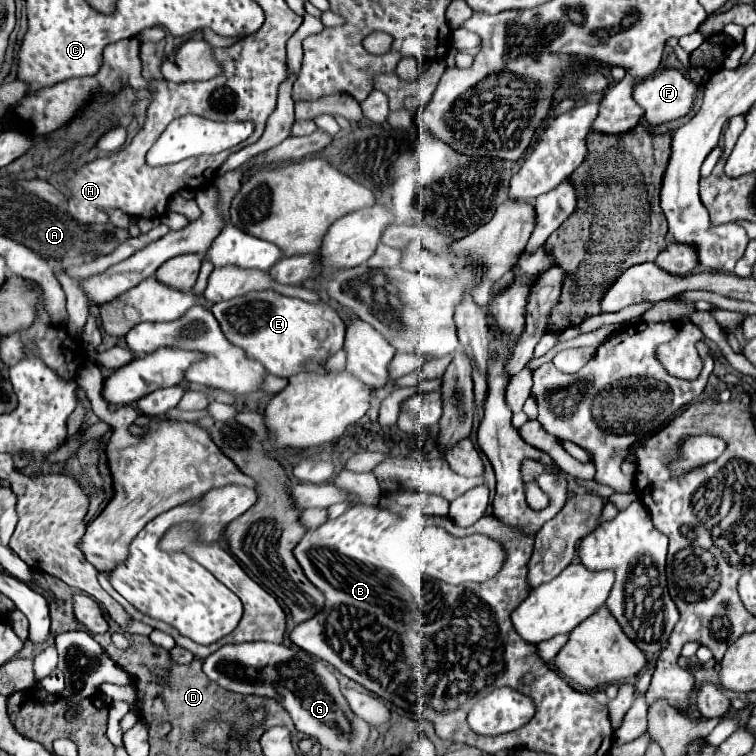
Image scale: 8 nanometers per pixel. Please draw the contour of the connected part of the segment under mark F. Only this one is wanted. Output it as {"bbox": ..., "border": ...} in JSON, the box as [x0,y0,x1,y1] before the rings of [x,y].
{"bbox":[634,69,700,127],"border":[[[660,69],[652,79],[634,85],[634,101],[645,111],[650,127],[678,119],[688,113],[698,97],[700,85],[682,77],[676,69]]]}

